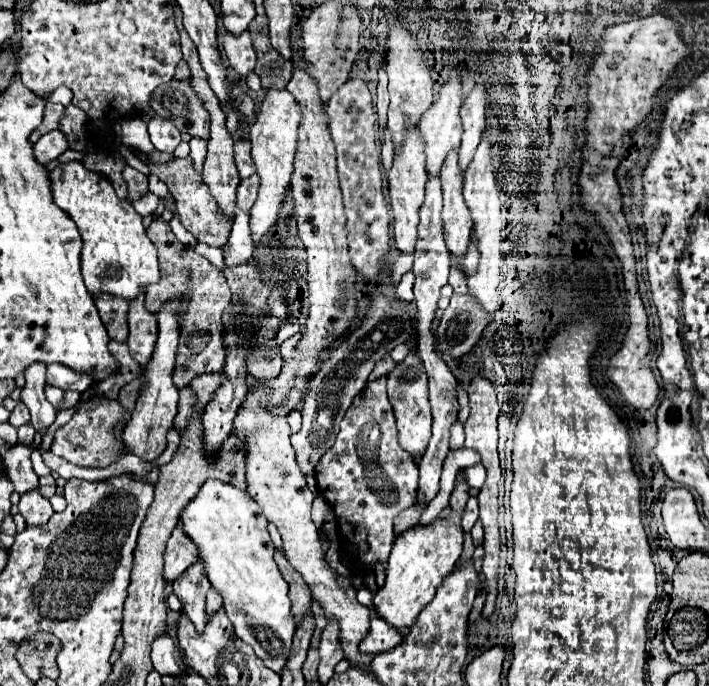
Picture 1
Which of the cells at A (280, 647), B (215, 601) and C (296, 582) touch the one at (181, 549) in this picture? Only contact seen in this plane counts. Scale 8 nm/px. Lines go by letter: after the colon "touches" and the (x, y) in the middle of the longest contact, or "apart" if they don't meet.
A: touches (190, 538)
B: apart
C: apart

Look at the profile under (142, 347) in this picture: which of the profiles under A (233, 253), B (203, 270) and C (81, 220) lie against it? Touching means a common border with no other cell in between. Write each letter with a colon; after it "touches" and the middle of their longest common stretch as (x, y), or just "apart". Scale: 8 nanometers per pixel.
A: apart
B: touches (145, 305)
C: touches (136, 297)

